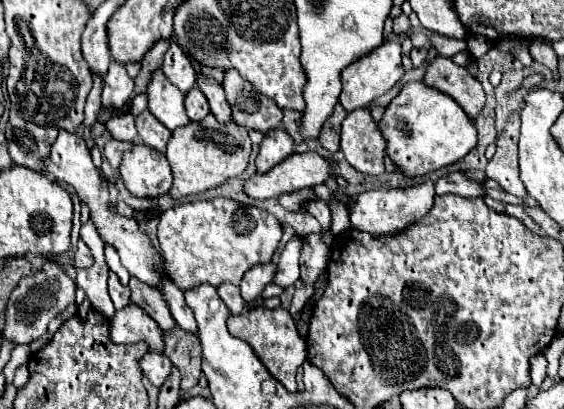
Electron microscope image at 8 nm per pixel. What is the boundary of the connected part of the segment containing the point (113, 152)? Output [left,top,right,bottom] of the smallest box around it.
[105,140,133,172]

